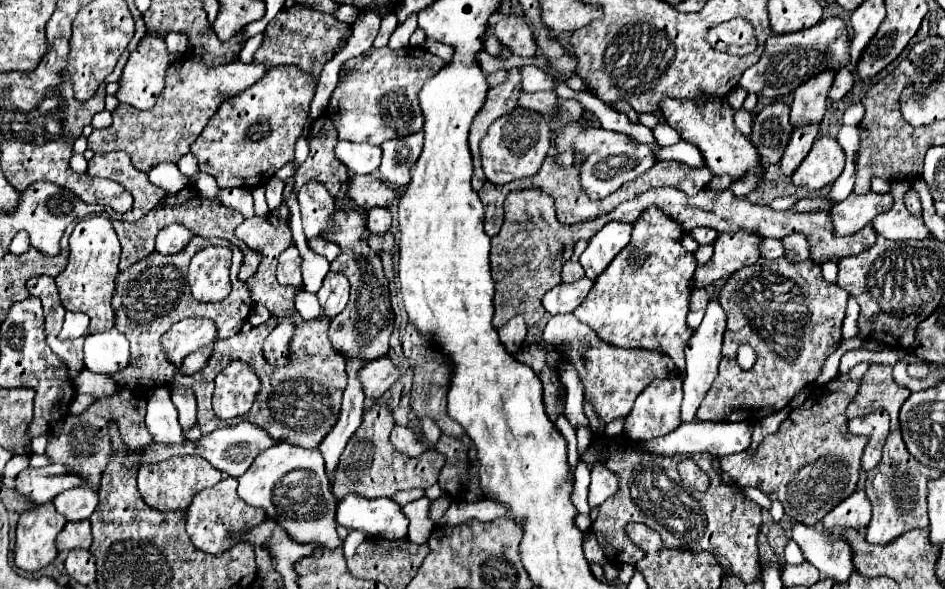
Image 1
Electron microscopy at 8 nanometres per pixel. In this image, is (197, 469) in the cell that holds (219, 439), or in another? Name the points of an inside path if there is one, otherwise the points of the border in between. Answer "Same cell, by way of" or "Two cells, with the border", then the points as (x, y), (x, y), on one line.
Two cells, with the border (139, 465), (155, 464), (156, 462), (167, 461), (168, 458), (177, 456), (196, 455), (205, 458), (205, 461), (210, 462), (224, 476)

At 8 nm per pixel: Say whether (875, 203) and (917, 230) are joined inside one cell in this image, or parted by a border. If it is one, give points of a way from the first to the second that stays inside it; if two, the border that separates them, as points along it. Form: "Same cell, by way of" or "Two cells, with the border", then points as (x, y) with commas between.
Two cells, with the border (871, 225), (872, 220), (875, 217), (879, 217), (881, 213), (884, 213), (885, 211), (892, 209), (893, 196), (891, 193)

